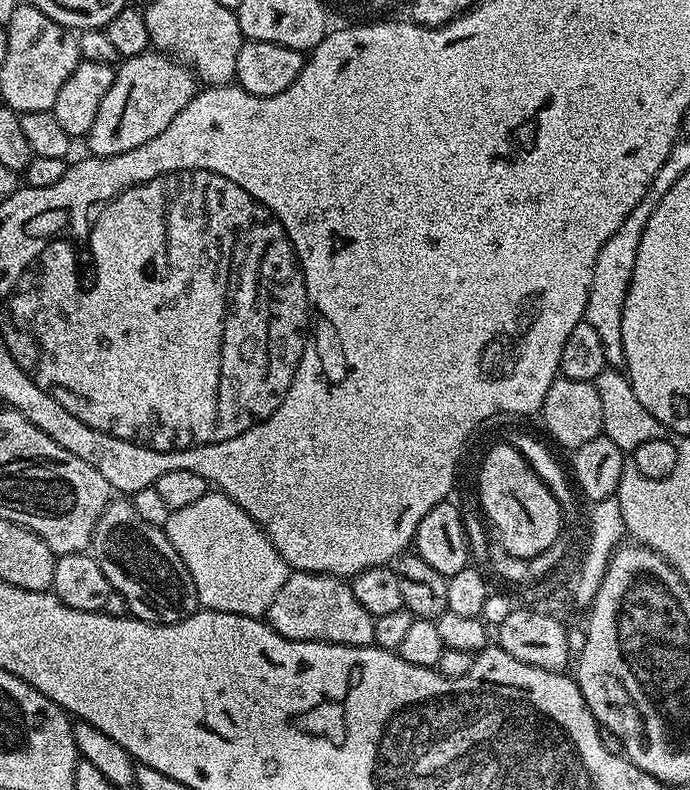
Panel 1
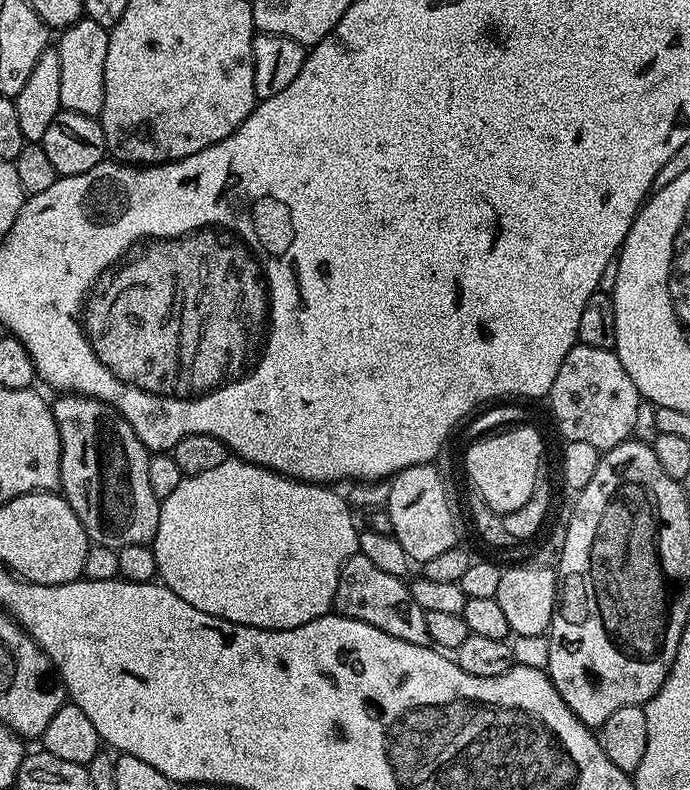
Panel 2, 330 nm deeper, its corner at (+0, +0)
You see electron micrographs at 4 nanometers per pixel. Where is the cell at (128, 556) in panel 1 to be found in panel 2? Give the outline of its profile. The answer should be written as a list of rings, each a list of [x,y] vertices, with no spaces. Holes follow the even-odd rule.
[[[75,394],[57,395],[50,407],[60,431],[60,487],[74,514],[82,522],[89,541],[107,548],[121,549],[135,544],[151,545],[158,530],[162,501],[150,490],[149,450],[138,438],[134,426],[108,400]]]

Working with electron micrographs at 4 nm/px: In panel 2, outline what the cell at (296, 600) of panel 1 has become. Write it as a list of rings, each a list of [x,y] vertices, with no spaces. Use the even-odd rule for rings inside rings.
[[[351,556],[342,566],[332,606],[339,615],[378,626],[378,630],[414,646],[426,648],[432,644],[430,634],[426,634],[426,612],[418,606],[418,602],[414,602],[408,584],[401,577],[378,570],[378,566],[365,556]]]

